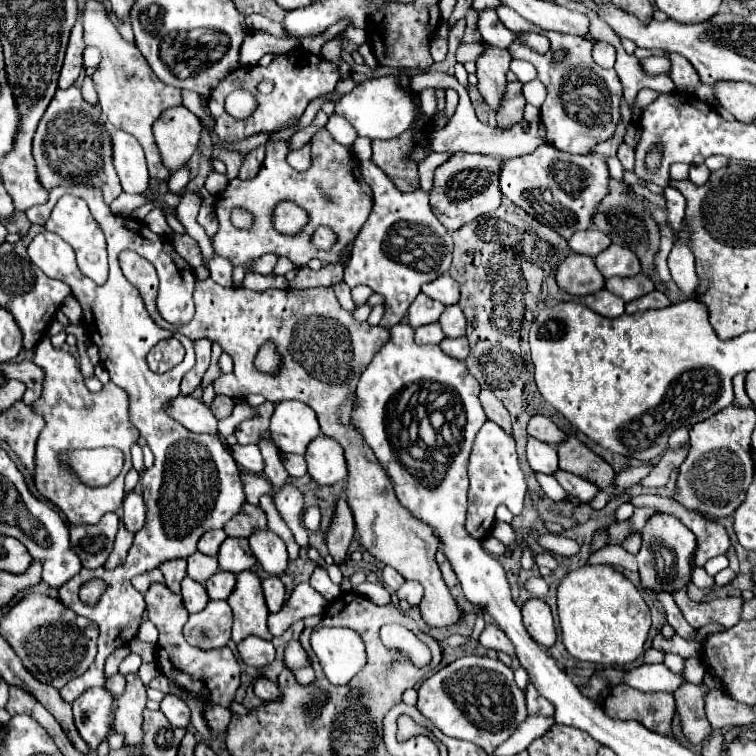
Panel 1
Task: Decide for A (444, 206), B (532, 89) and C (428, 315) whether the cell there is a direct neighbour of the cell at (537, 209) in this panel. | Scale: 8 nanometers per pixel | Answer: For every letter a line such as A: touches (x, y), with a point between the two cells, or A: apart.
A: touches (498, 179)
B: apart
C: apart

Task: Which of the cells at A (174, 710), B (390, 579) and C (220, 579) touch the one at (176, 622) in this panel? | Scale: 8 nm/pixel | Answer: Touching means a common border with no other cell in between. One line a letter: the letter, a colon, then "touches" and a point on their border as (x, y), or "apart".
A: touches (185, 702)
B: apart
C: apart

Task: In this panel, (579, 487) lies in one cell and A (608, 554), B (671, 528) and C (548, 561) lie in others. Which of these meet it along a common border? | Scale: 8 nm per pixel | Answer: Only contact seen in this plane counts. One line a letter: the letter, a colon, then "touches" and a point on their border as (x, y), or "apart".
A: apart
B: apart
C: apart

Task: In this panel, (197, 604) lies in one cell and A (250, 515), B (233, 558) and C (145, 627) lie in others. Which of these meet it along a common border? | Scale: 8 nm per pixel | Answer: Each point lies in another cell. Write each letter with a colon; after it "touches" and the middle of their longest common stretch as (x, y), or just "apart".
A: apart
B: apart
C: apart

